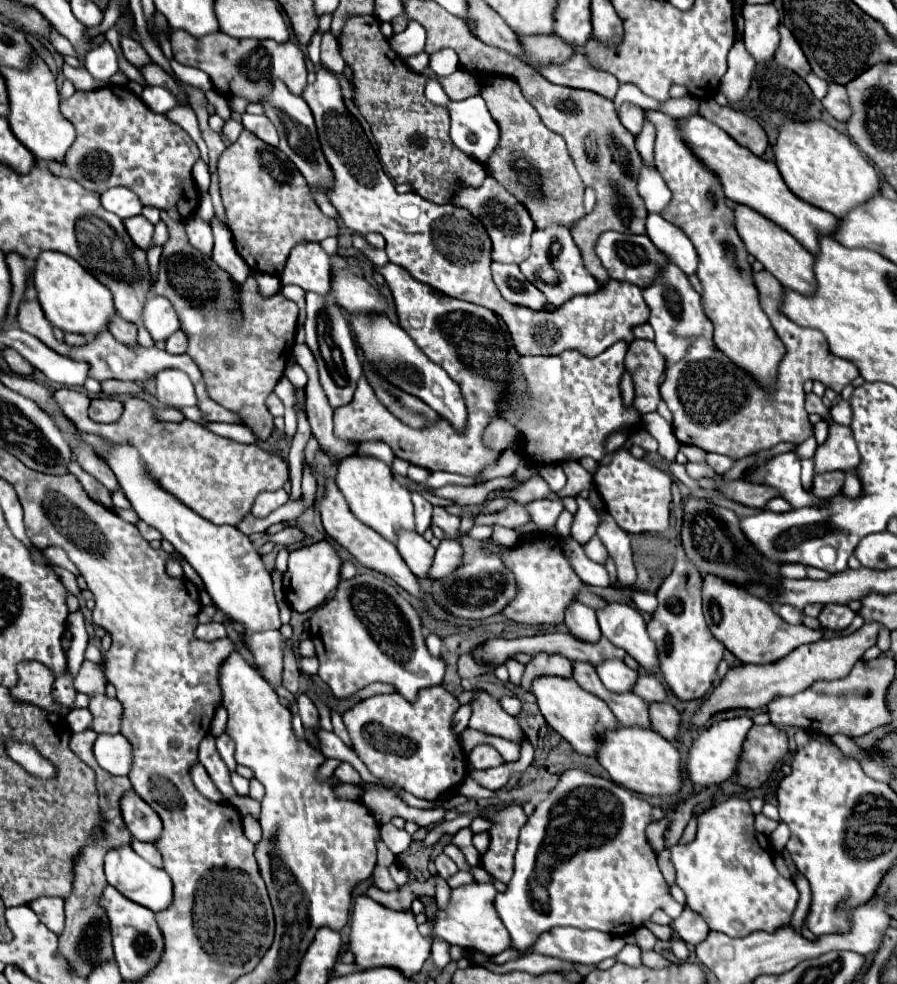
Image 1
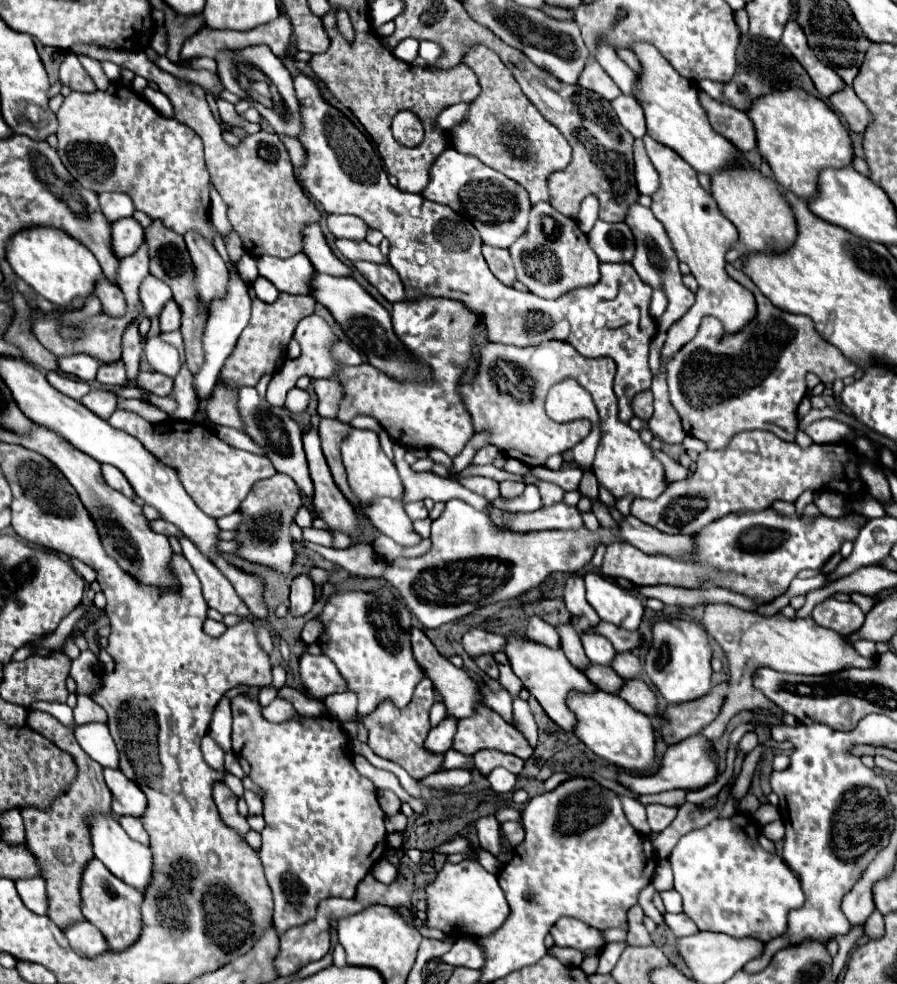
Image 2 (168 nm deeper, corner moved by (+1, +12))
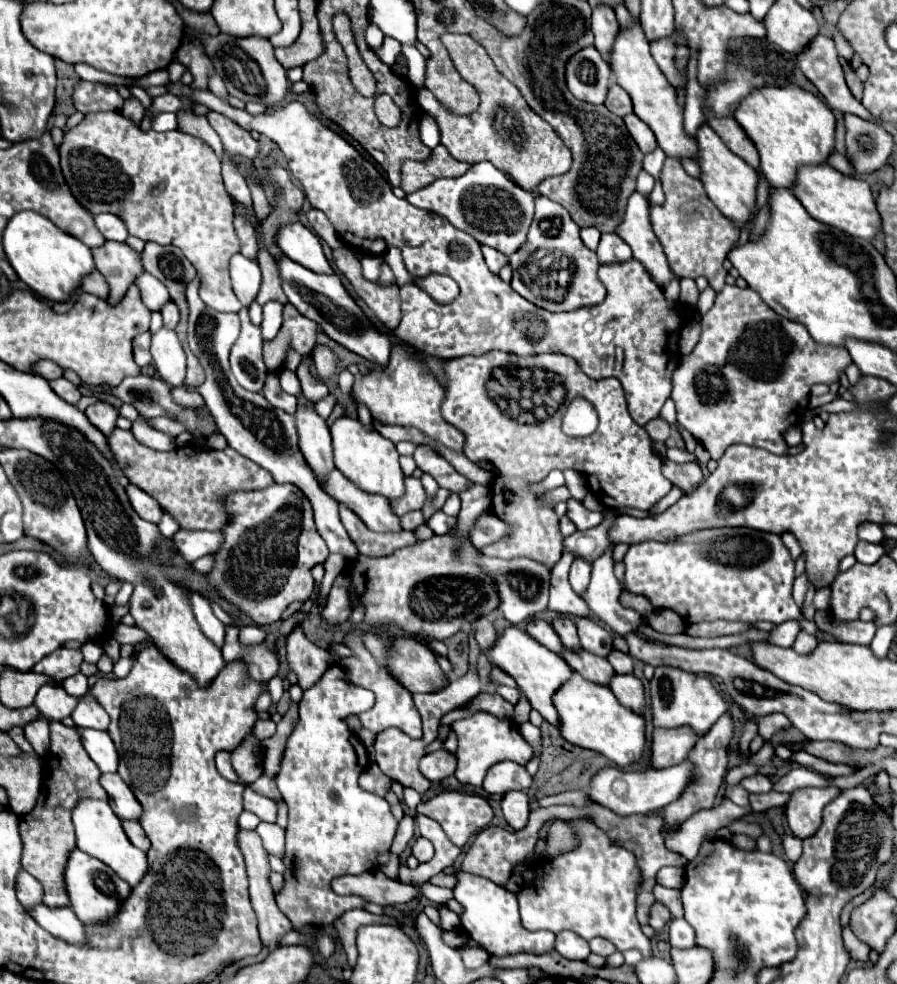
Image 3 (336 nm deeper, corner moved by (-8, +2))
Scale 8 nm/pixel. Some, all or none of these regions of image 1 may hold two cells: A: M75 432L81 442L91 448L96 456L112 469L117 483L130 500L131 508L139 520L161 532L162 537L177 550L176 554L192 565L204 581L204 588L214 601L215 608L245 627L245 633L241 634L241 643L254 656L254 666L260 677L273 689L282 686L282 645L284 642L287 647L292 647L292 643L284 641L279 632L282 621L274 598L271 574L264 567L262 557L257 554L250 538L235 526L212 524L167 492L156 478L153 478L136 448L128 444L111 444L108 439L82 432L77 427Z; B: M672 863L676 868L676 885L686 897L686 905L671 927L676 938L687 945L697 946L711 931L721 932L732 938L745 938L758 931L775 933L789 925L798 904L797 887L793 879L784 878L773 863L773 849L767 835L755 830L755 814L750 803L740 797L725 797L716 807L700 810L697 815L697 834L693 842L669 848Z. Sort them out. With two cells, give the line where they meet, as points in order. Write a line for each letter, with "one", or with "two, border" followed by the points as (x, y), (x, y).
A: two, border (278, 630), (270, 629), (245, 633)
B: two, border (685, 907), (692, 909), (704, 921), (710, 931)

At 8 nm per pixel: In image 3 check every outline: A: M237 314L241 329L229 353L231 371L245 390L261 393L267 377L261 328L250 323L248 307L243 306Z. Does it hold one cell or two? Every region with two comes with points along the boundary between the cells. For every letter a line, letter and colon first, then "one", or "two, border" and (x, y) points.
A: one

